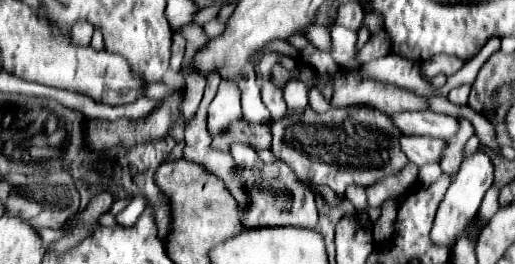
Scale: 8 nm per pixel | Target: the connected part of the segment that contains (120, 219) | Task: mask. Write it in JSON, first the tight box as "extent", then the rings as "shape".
{"extent":[115,197,145,227],"shape":[[[143,197],[133,199],[123,211],[115,216],[118,225],[122,227],[133,226],[143,212],[143,209],[145,209],[145,199]]]}

